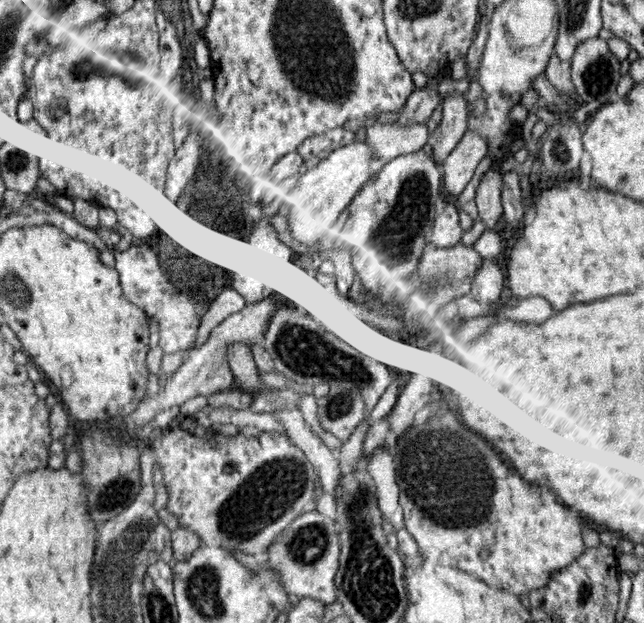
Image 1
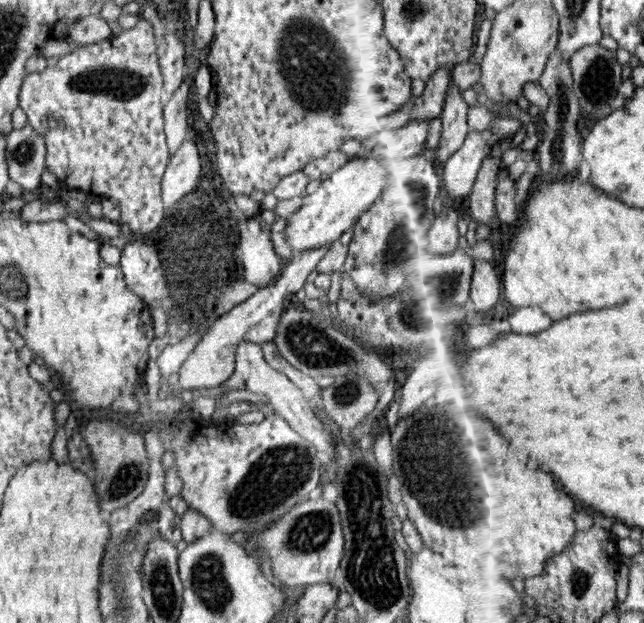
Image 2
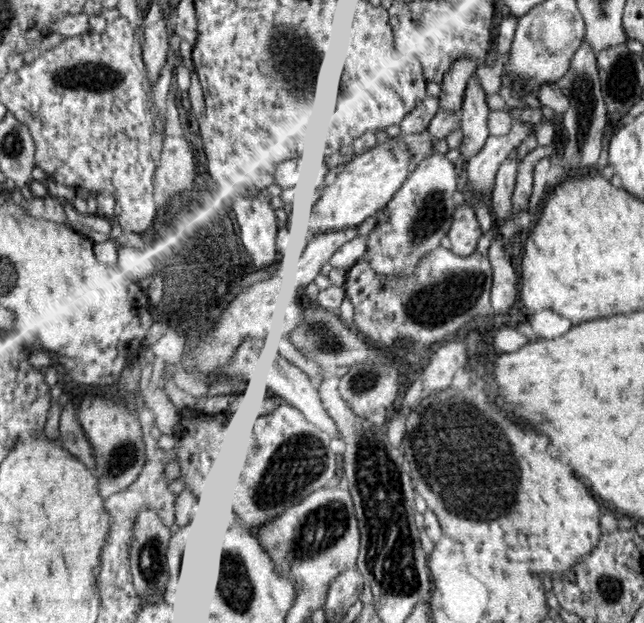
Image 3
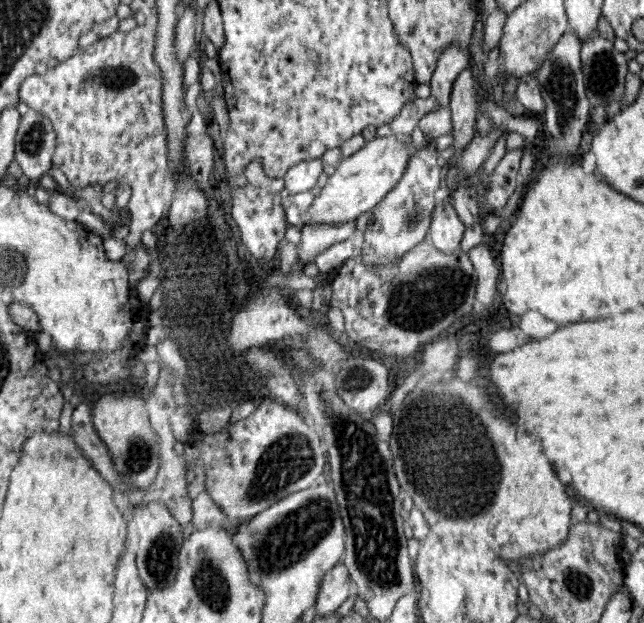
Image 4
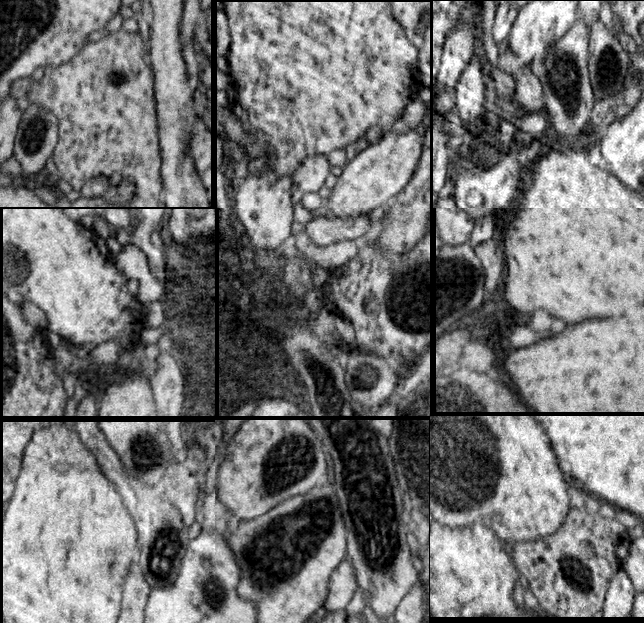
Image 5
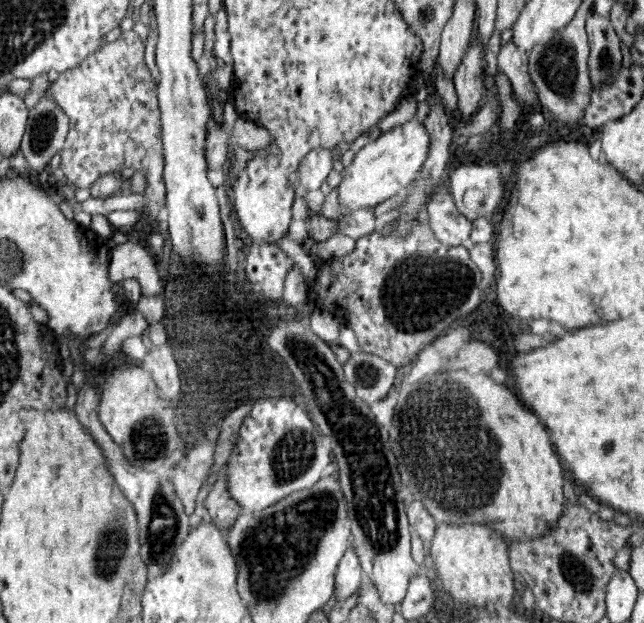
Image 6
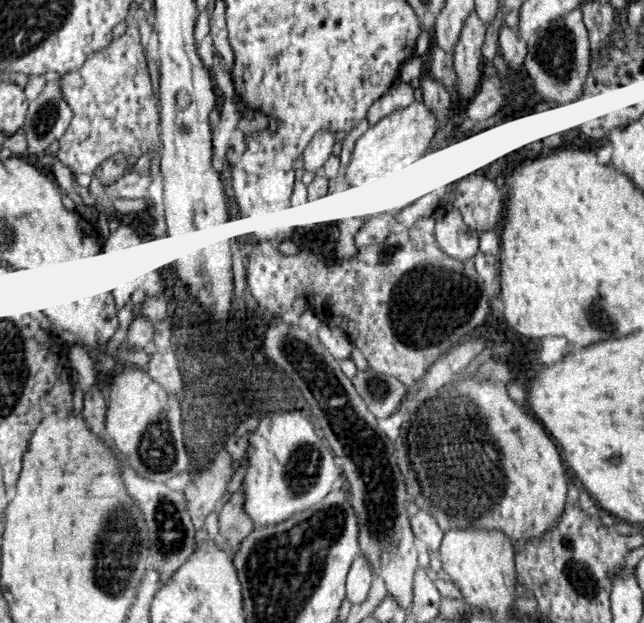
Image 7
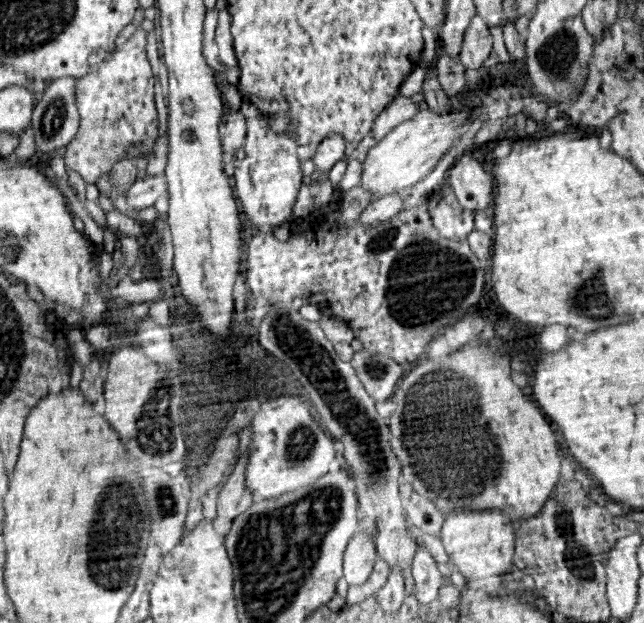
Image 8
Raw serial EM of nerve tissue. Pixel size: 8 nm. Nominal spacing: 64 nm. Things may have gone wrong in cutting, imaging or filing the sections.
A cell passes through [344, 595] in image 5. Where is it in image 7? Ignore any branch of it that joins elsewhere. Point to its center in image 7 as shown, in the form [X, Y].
[360, 579]

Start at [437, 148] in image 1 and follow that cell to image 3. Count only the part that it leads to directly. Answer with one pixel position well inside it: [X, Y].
[474, 115]

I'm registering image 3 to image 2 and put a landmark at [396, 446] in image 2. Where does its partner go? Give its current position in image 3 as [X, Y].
[409, 439]

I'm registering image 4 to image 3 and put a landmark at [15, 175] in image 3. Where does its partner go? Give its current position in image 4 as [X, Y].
[27, 173]

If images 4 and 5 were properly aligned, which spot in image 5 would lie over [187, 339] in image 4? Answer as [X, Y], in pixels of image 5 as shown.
[189, 340]

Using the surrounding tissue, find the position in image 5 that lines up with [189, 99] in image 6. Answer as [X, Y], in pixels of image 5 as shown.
[185, 98]

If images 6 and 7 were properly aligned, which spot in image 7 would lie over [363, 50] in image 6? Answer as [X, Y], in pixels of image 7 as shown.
[359, 37]

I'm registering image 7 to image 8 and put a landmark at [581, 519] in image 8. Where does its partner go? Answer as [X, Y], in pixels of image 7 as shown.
[586, 532]

